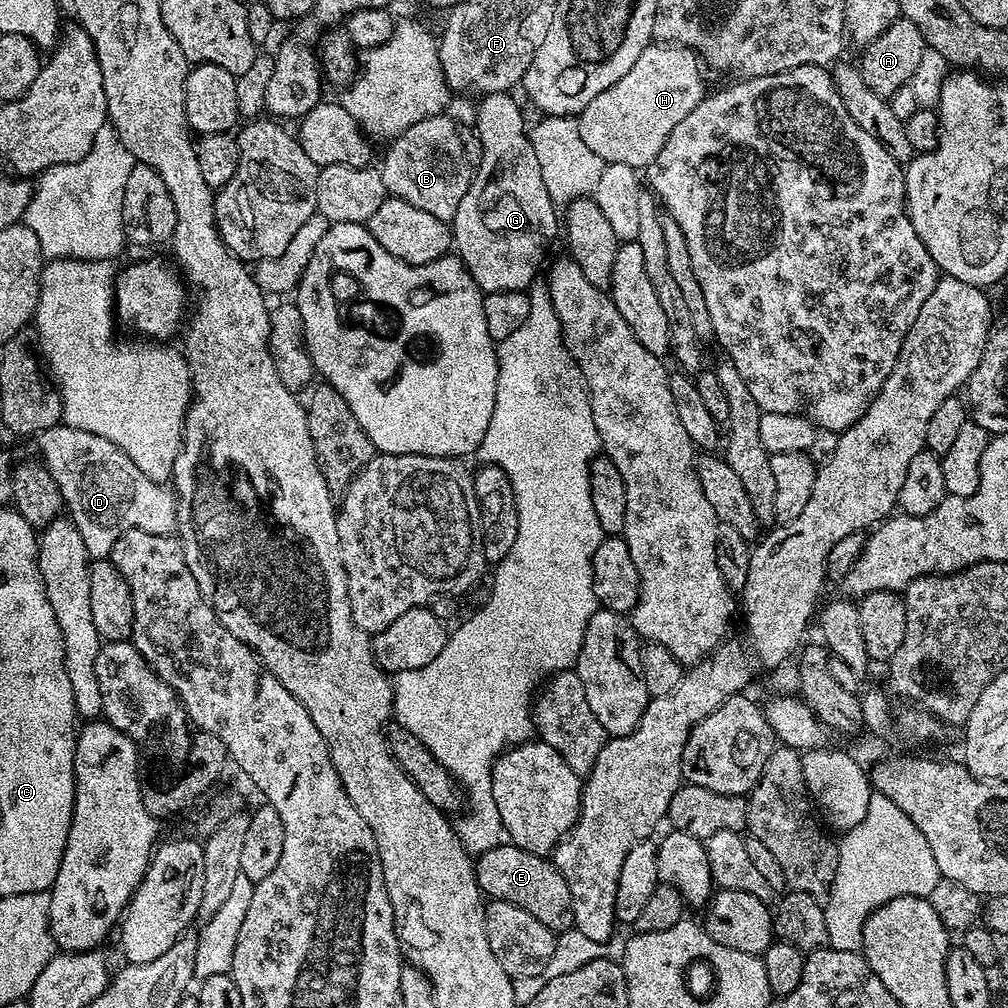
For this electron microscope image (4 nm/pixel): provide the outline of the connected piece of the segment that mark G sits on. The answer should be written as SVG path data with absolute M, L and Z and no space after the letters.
M490 92L481 100L484 101L476 108L476 124L474 124L476 136L481 140L481 154L478 157L480 169L478 167L475 169L472 177L472 184L466 190L462 202L458 202L458 210L454 214L454 218L450 221L454 248L459 255L460 261L464 263L466 270L472 275L476 285L480 287L481 292L485 294L490 292L522 292L537 279L536 267L540 264L539 256L551 246L552 239L556 236L558 208L557 205L552 203L550 194L546 190L546 182L542 182L542 166L538 166L538 154L532 145L531 135L526 131L526 124L524 128L524 116L520 113L520 108L516 105L515 98L508 92Z

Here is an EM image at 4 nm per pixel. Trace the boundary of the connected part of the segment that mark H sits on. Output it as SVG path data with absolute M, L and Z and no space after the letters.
M667 42L649 44L642 54L638 54L638 62L634 62L634 66L630 66L630 70L626 70L626 74L622 74L622 78L610 86L610 90L602 90L602 94L598 94L590 106L580 111L578 123L582 142L586 142L586 146L590 146L590 150L594 150L594 154L598 154L605 164L625 164L637 170L647 169L654 162L658 150L662 150L666 138L670 138L670 130L674 130L674 126L678 126L678 122L682 122L682 118L686 118L686 114L690 114L690 110L694 110L694 106L704 99L706 89L700 77L700 68L701 61L690 48Z

